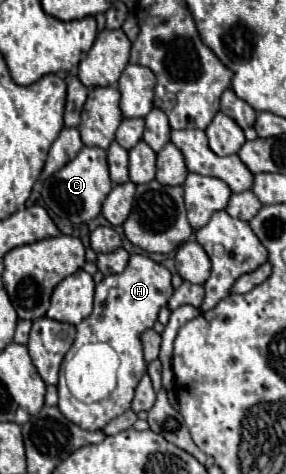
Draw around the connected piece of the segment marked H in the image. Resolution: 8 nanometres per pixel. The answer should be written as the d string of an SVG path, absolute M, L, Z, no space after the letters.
M134 253L134 255L130 255L130 261L122 273L106 275L100 283L96 283L94 311L90 313L90 317L86 317L76 327L74 345L70 347L70 351L66 353L64 359L70 359L70 355L74 355L84 343L104 341L106 347L110 347L110 351L114 351L114 355L118 355L118 363L114 363L114 375L110 375L110 379L114 379L114 383L110 383L110 391L106 391L106 395L102 395L102 399L98 399L98 403L82 403L76 397L72 397L72 393L68 391L66 379L64 379L64 369L62 369L60 381L58 381L58 397L60 397L58 409L68 421L76 423L78 427L82 427L86 431L98 431L108 421L112 421L114 417L118 417L130 409L136 385L142 379L142 375L146 373L140 337L146 329L154 327L154 323L158 321L158 311L172 297L174 287L170 283L170 277L172 275L164 265L152 261L146 255Z

